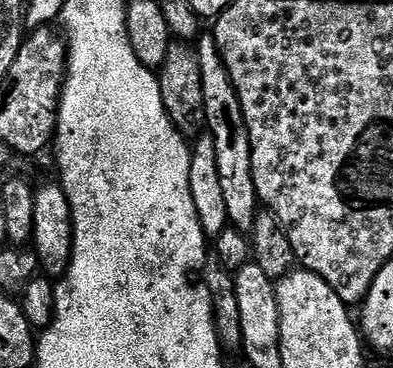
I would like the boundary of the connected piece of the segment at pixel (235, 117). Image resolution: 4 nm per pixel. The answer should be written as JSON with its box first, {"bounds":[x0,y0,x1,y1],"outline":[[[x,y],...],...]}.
{"bounds":[196,36,259,232],"outline":[[[212,36],[196,39],[199,68],[203,72],[203,104],[205,105],[205,124],[207,133],[213,137],[215,157],[219,163],[219,181],[227,204],[229,226],[242,232],[252,231],[259,211],[259,199],[255,188],[255,176],[251,168],[251,136],[235,84],[223,64],[223,56]]]}

